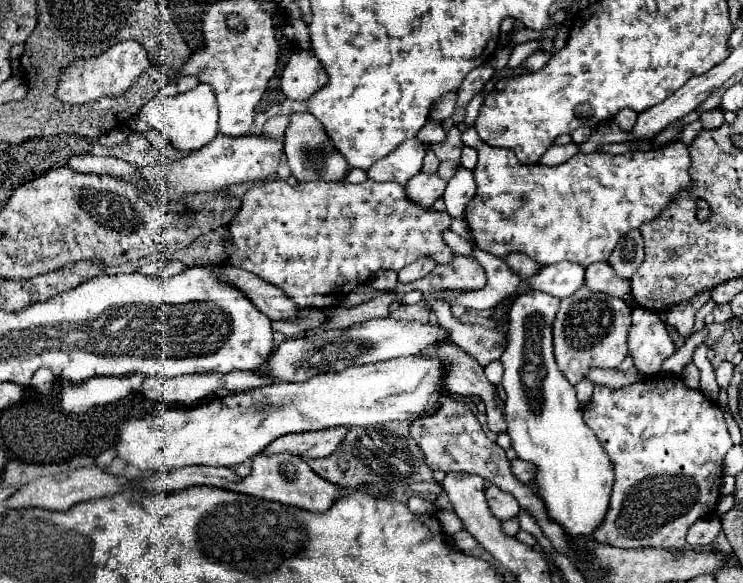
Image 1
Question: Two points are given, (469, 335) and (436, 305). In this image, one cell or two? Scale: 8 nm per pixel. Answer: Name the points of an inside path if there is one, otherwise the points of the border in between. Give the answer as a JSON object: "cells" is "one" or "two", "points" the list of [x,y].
{"cells":"one","points":[[451,323]]}

